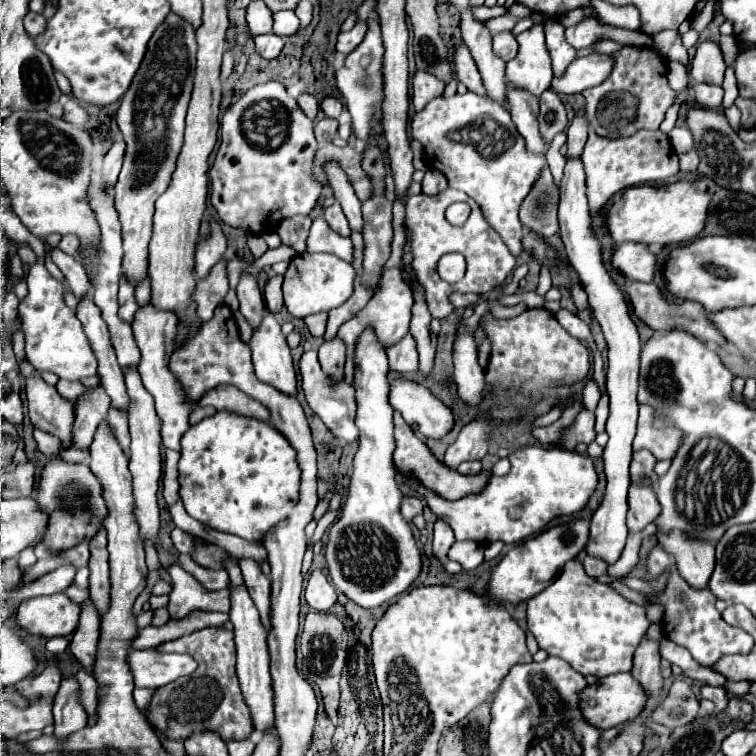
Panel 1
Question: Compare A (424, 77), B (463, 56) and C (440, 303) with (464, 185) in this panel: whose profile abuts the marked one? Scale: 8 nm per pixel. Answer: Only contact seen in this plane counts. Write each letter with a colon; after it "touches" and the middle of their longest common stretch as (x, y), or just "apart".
A: touches (428, 102)
B: touches (477, 93)
C: touches (485, 219)

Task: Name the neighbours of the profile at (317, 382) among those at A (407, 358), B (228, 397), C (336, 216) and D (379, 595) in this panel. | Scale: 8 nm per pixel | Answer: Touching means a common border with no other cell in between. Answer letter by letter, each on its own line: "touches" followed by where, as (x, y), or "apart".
A: apart
B: apart
C: apart
D: touches (356, 405)

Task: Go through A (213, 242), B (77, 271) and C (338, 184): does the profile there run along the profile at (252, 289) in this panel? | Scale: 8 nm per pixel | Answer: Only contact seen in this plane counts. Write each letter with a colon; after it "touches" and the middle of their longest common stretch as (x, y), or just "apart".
A: apart
B: apart
C: apart

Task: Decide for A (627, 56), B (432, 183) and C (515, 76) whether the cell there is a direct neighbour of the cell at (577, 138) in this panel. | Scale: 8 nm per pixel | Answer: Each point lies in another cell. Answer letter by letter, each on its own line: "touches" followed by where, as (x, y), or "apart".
A: touches (586, 118)
B: apart
C: apart

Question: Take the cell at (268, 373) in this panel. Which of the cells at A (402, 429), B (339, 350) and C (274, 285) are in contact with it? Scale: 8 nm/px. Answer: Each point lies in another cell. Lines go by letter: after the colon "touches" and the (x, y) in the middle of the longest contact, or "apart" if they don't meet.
A: apart
B: apart
C: touches (271, 312)

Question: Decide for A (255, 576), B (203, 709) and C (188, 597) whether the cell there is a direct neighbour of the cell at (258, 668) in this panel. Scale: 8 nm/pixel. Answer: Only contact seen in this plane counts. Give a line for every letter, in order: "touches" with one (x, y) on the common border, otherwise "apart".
A: touches (256, 607)
B: touches (240, 683)
C: touches (231, 599)

